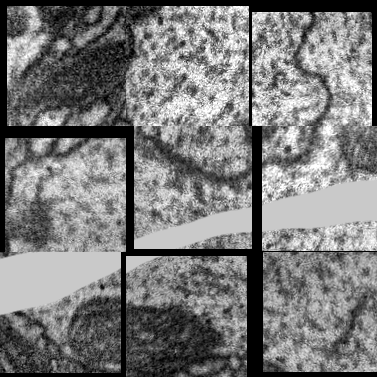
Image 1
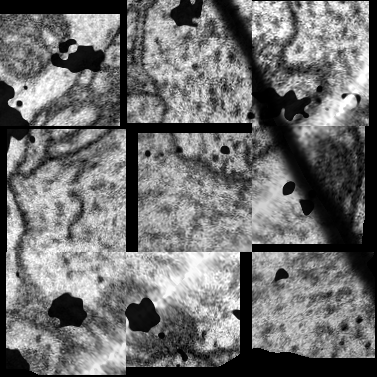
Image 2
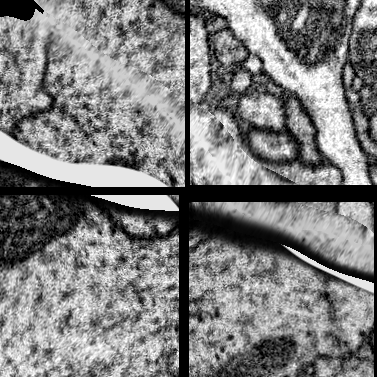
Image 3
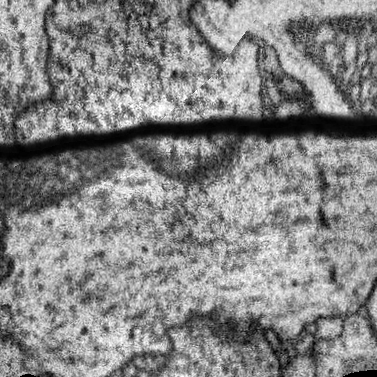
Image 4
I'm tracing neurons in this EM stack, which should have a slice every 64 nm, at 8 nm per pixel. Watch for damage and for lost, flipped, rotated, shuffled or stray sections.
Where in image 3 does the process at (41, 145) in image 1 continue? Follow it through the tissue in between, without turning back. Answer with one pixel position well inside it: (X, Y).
(262, 111)

